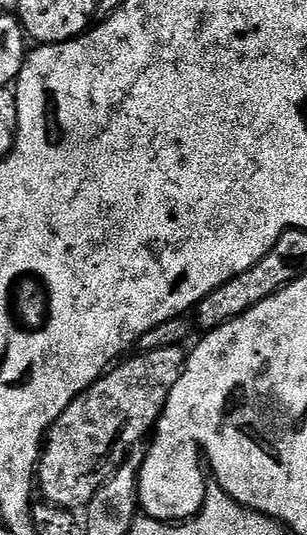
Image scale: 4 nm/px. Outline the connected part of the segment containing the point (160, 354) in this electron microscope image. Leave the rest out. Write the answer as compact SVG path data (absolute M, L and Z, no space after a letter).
M180 345L138 353L131 361L123 360L103 373L91 389L67 407L50 428L38 463L36 481L49 504L75 511L89 506L96 491L127 464L130 448L157 426L172 387L186 369L187 356Z

